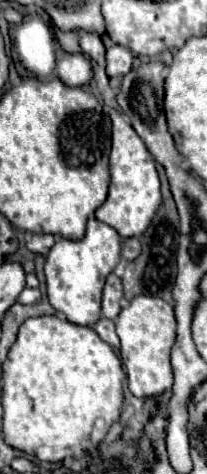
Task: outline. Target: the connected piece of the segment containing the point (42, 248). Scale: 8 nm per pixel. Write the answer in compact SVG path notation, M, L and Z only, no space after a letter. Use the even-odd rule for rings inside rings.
M31 234L27 236L27 248L35 254L47 254L51 246L55 244L55 238L51 234Z

